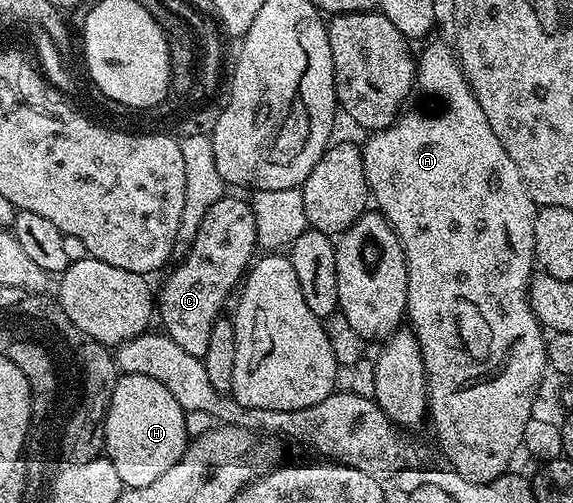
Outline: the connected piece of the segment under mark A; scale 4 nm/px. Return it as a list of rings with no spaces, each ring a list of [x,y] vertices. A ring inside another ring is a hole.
[[[431,40],[423,53],[416,57],[416,85],[419,90],[426,89],[430,97],[439,97],[442,100],[442,114],[433,117],[430,113],[403,112],[393,125],[386,129],[371,132],[361,146],[362,162],[366,172],[366,183],[370,186],[373,204],[377,212],[386,218],[388,224],[396,231],[402,240],[402,249],[406,253],[406,274],[408,275],[408,291],[406,292],[406,317],[409,328],[413,329],[426,368],[426,392],[428,394],[428,413],[434,417],[434,433],[446,452],[449,468],[457,471],[464,479],[472,483],[488,483],[511,468],[510,456],[522,449],[524,427],[528,427],[528,419],[535,412],[534,396],[538,393],[538,384],[542,376],[548,373],[546,363],[547,338],[542,337],[544,327],[536,319],[530,306],[530,278],[536,272],[534,259],[534,220],[538,214],[534,201],[526,190],[524,179],[504,151],[504,143],[496,139],[496,131],[488,123],[488,115],[484,115],[484,107],[476,99],[470,89],[466,77],[462,74],[462,66],[458,64],[455,50],[442,41]]]

